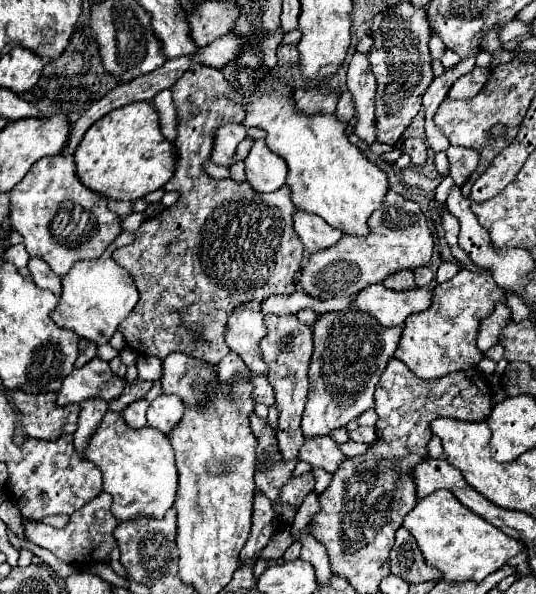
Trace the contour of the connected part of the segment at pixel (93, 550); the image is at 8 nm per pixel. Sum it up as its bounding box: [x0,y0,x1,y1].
[25,492,117,564]

